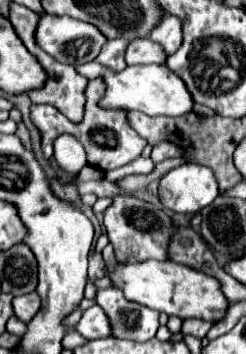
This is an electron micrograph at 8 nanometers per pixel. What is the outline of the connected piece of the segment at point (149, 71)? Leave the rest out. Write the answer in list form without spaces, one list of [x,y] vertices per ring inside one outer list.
[[[86,62],[86,64],[78,66],[76,70],[86,78],[102,76],[106,80],[106,96],[100,100],[100,104],[106,108],[140,110],[148,116],[172,116],[172,118],[184,116],[184,114],[192,112],[192,108],[194,108],[194,98],[186,90],[186,84],[166,64],[162,64],[162,66],[154,66],[154,64],[128,66],[122,72],[112,72],[112,70],[106,70],[104,66],[100,66],[98,62]]]

